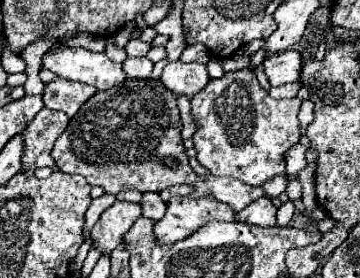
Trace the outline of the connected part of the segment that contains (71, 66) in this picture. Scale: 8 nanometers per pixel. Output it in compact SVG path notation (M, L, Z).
M48 49L42 57L42 67L62 79L88 83L98 91L116 87L126 79L120 63L110 61L104 53L92 53L86 49Z

